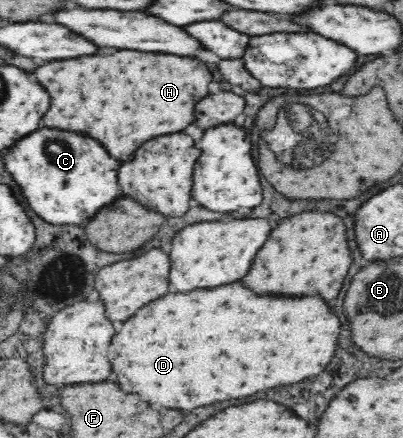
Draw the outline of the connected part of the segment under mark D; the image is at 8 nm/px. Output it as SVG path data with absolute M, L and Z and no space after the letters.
M234 282L234 284L220 286L220 288L198 290L198 292L190 292L190 294L168 294L160 300L154 300L152 304L142 306L132 318L126 320L126 324L120 324L118 328L120 328L120 332L114 340L114 348L110 348L110 358L112 358L114 372L118 372L120 390L126 392L126 394L138 394L154 410L162 410L162 408L194 410L198 406L208 406L208 404L214 404L214 402L244 398L244 396L256 394L260 390L270 390L278 384L290 384L290 382L298 382L298 380L304 380L308 376L320 374L324 370L324 366L330 362L332 354L334 354L340 322L328 310L328 306L322 300L318 300L316 296L314 298L292 300L292 302L280 302L280 300L270 300L270 296L254 296L254 292L250 292L248 288L242 288L240 282Z

